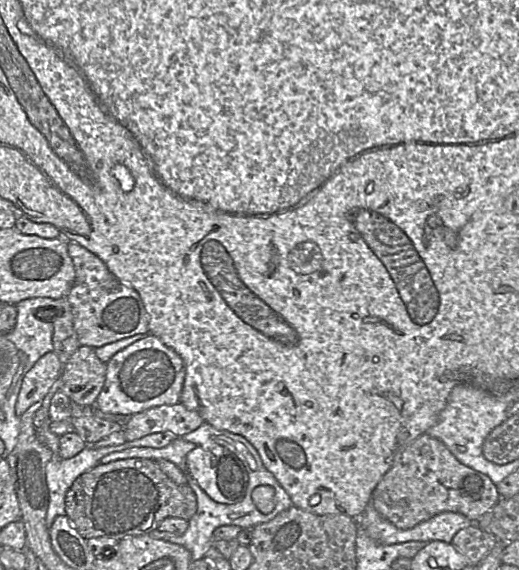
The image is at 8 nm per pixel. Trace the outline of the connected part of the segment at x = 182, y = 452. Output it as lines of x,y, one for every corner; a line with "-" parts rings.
177,436
176,439
162,448
130,447
110,453
101,459
99,464
127,458
166,459
178,466
188,481
193,478
188,471
186,458
188,453
196,447
196,444

